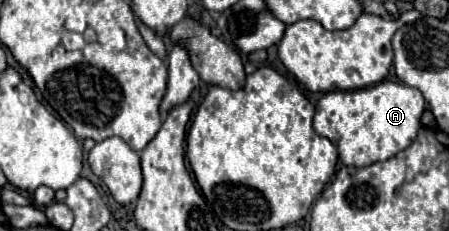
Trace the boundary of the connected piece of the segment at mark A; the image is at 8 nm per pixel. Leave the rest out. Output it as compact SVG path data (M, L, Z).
M381 81L365 89L325 93L317 103L313 129L319 135L335 141L341 163L363 167L375 161L385 161L411 145L421 129L423 107L425 99L419 89L403 83Z

